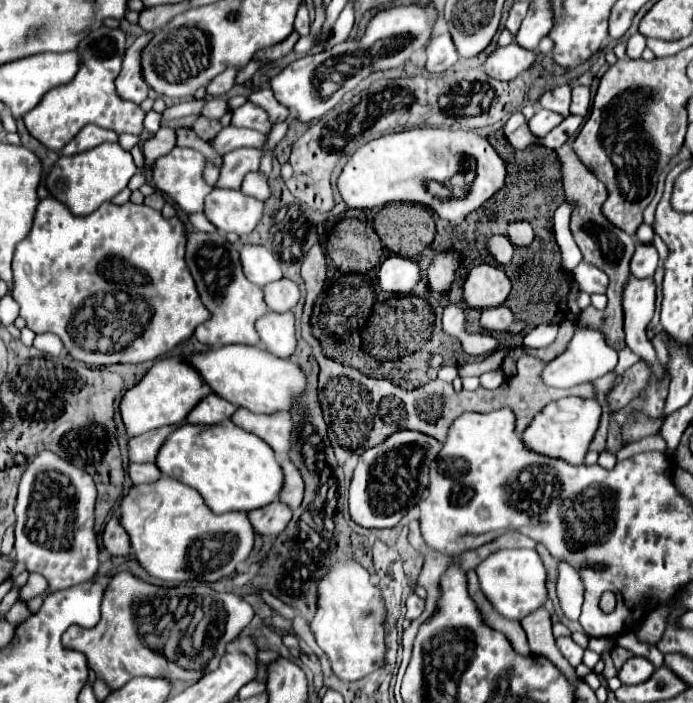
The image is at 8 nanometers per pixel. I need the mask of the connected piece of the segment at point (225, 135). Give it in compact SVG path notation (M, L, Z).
M227 126L227 128L223 128L211 140L211 148L219 156L225 156L227 152L233 152L233 150L243 148L243 146L261 148L263 142L265 142L265 134L261 134L261 132L255 132L255 130L237 130L235 126Z

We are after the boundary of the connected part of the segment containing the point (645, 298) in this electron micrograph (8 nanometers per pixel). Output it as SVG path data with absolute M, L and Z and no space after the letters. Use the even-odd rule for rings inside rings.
M629 276L623 286L623 314L625 314L625 340L627 346L641 356L647 364L651 364L651 370L655 376L663 372L663 368L657 362L655 350L645 334L647 324L653 318L655 310L655 282L653 278L637 278Z

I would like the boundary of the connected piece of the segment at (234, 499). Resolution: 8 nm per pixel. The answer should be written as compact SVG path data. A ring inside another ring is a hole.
M231 420L213 426L183 424L177 428L161 448L157 458L159 470L165 476L177 478L195 488L215 514L233 510L251 512L275 500L283 490L283 470L275 460L275 452L255 434L249 434Z

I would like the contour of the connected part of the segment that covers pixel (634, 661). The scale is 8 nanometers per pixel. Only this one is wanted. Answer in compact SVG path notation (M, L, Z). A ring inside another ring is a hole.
M631 656L619 670L619 680L623 684L641 684L655 672L655 666L643 656Z

